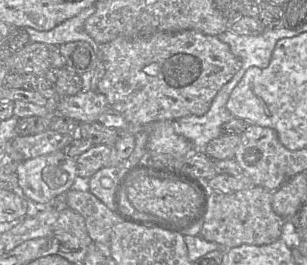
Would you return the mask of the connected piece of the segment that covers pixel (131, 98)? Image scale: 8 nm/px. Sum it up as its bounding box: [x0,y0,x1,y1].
[97,30,241,127]

